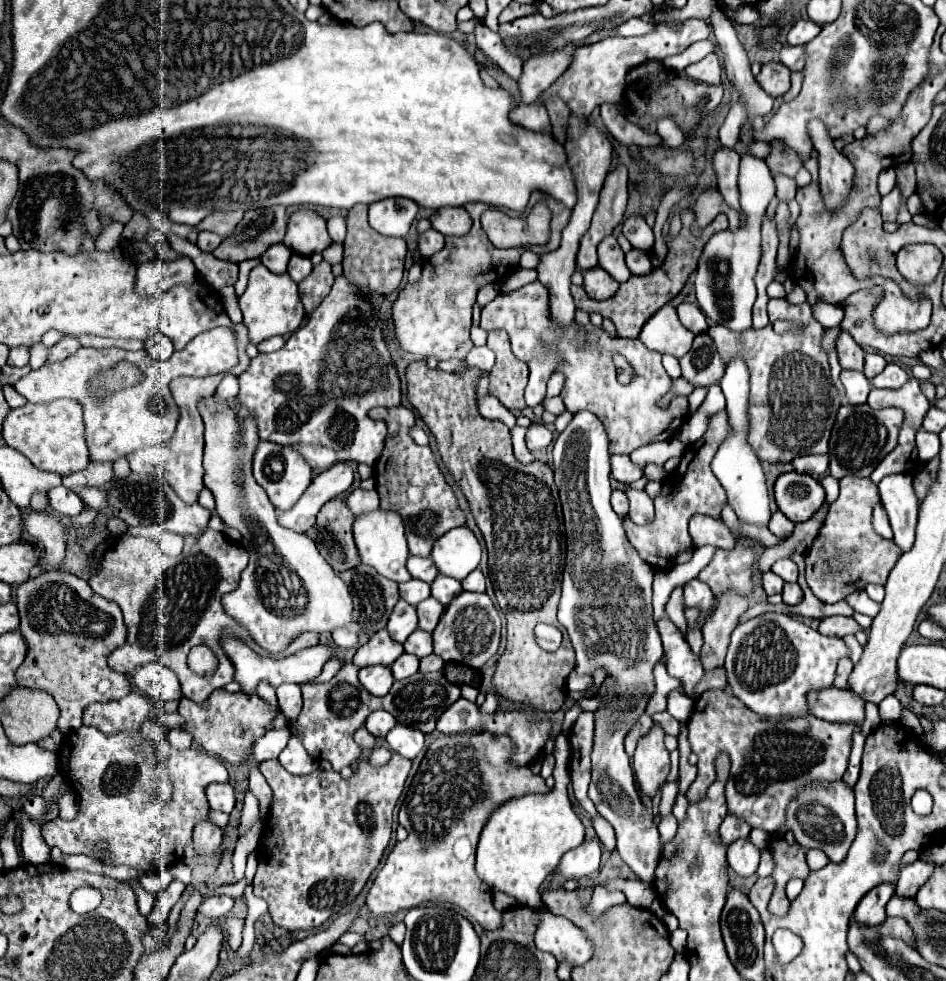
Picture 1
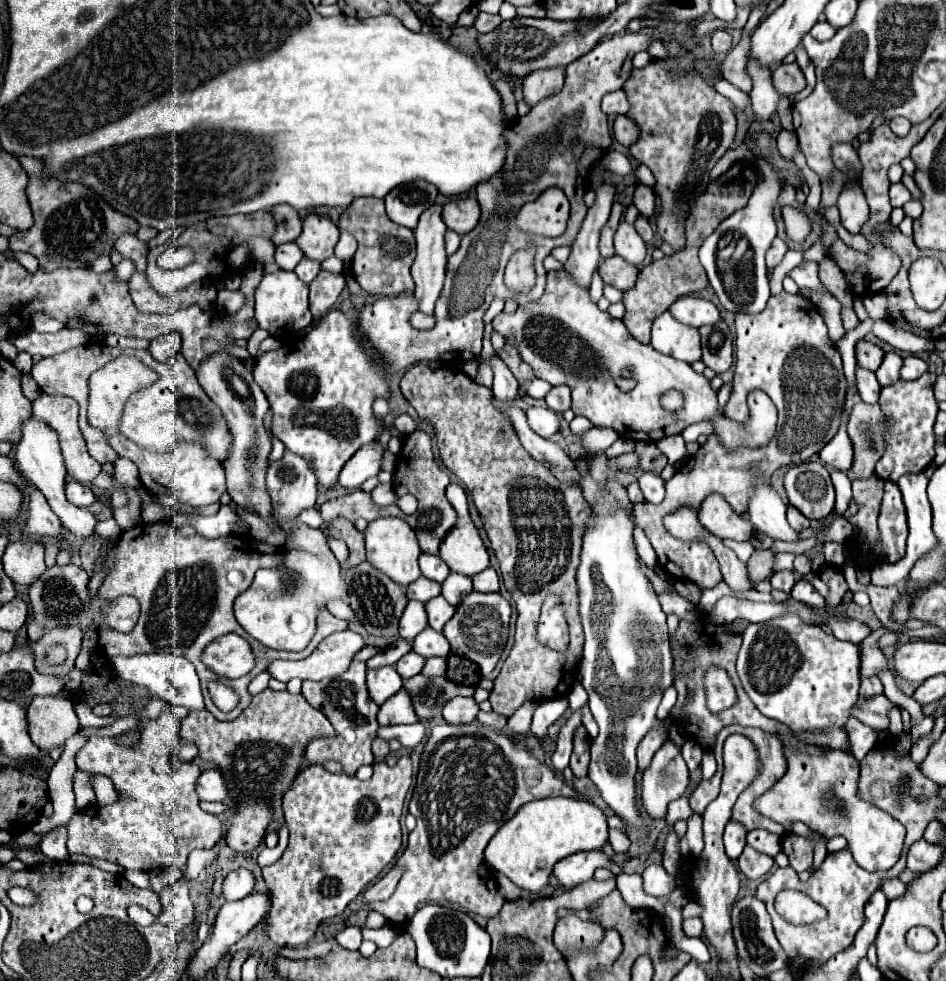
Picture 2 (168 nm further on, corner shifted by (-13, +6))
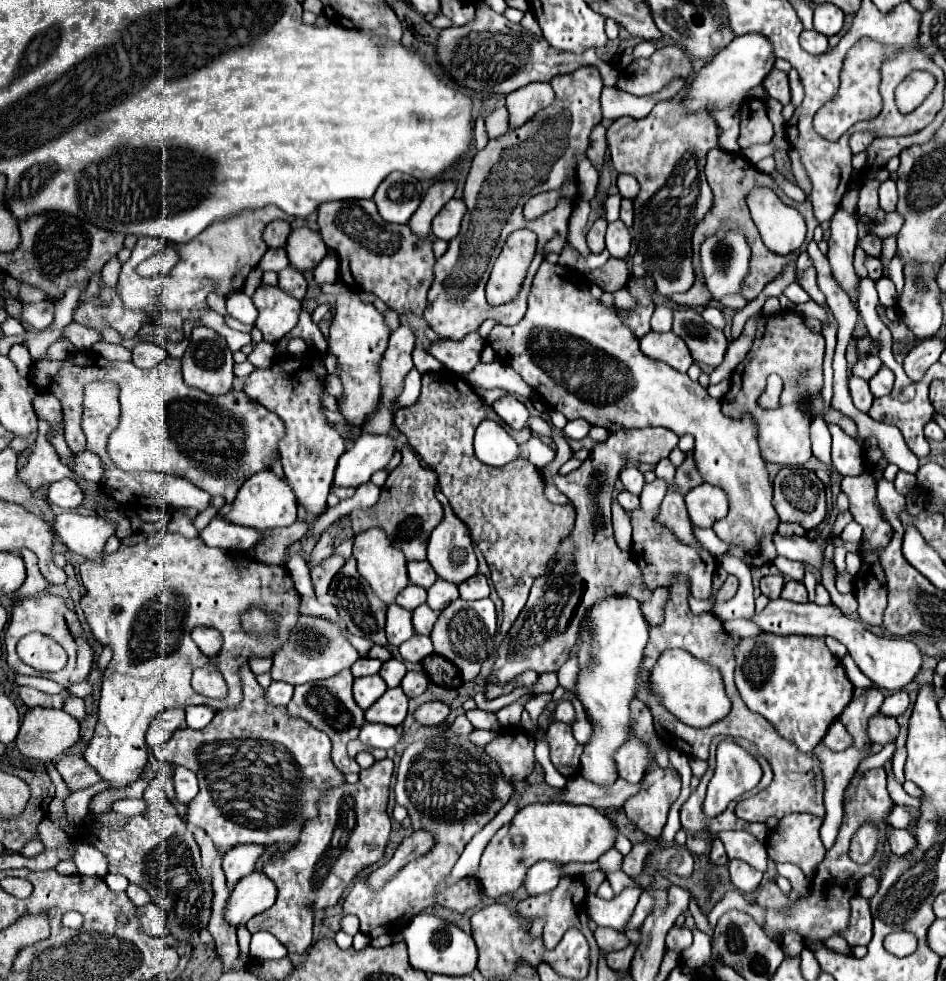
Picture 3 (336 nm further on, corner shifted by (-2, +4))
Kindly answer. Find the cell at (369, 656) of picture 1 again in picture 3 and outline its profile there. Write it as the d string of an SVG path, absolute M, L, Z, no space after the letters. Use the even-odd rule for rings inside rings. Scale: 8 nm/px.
M359 658L353 666L351 666L351 674L355 678L361 678L361 676L371 676L371 674L377 674L379 668L381 668L381 660L373 660L373 658Z

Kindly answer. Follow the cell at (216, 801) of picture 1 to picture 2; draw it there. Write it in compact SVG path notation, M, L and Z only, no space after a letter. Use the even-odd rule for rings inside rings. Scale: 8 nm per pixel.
M204 770L202 776L198 778L196 792L200 800L206 802L226 802L230 796L226 790L226 780L218 770Z

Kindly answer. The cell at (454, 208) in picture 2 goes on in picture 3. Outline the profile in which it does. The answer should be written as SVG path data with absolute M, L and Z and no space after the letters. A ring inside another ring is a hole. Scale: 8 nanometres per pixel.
M449 200L445 206L443 206L443 212L439 212L437 216L435 216L435 220L433 220L433 228L431 228L431 232L433 232L433 236L435 238L439 238L439 240L445 240L445 242L449 242L449 240L453 240L455 236L457 236L457 232L459 232L459 226L461 226L461 220L463 220L463 216L465 216L465 202L463 200Z

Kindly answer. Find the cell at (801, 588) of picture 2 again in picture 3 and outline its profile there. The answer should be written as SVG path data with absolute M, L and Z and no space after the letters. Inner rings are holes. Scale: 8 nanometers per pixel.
M789 580L781 592L781 598L791 600L791 602L807 602L807 590L803 586L803 582L793 582Z

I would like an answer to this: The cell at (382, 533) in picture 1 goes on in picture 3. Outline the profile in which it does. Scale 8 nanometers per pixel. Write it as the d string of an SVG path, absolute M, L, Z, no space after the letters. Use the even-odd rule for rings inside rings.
M371 528L367 532L361 532L355 536L353 542L353 556L357 560L357 570L359 574L369 582L369 586L373 588L373 592L385 602L391 604L395 602L395 596L409 584L409 576L407 576L407 560L403 556L403 552L395 546L391 546L391 540L385 536L385 532L381 532L379 528Z

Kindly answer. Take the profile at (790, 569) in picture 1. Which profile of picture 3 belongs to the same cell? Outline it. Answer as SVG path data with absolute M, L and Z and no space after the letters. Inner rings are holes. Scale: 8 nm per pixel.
M777 556L773 560L773 564L777 566L777 570L785 576L785 578L791 578L791 580L803 580L805 576L805 566L801 562L793 562L793 560L787 560L783 556Z

